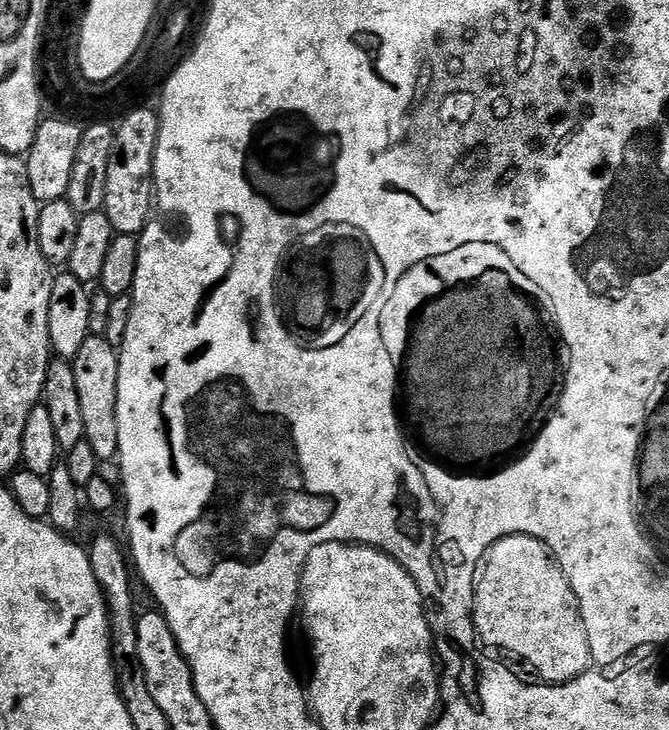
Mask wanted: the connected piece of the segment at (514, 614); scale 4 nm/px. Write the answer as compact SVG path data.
M507 536L486 550L476 565L476 580L472 583L472 625L476 628L476 639L485 653L497 652L500 657L491 661L501 673L507 673L523 687L569 684L577 676L592 667L592 655L588 635L582 622L580 603L552 558L552 553L533 536Z

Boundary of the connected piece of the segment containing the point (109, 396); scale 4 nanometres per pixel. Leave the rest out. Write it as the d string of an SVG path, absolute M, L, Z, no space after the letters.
M89 334L78 354L71 357L75 385L78 386L79 405L85 422L84 440L90 444L100 462L116 460L118 456L118 366L120 353L103 335Z

